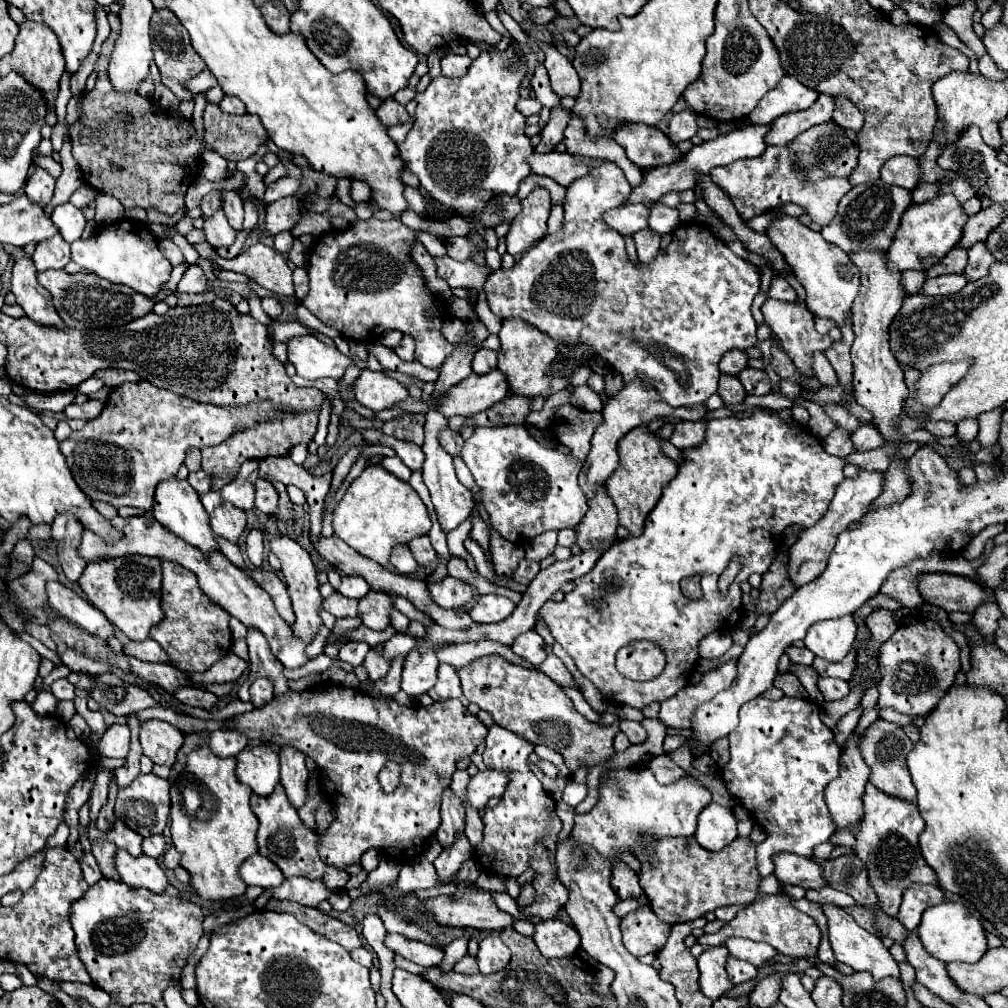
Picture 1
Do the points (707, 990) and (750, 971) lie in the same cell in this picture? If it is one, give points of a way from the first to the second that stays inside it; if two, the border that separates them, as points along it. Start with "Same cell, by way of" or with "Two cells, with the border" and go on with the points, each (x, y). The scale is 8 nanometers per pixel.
Two cells, with the border (729, 955), (726, 964), (726, 970), (728, 980), (730, 980), (730, 982), (734, 985)

